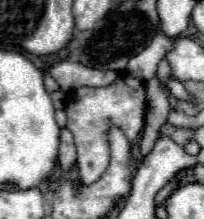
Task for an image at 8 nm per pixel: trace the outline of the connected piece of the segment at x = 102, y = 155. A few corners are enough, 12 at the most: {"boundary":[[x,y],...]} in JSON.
{"boundary":[[128,74],[68,94],[84,184],[108,166],[106,132],[130,142],[144,124],[146,86]]}

